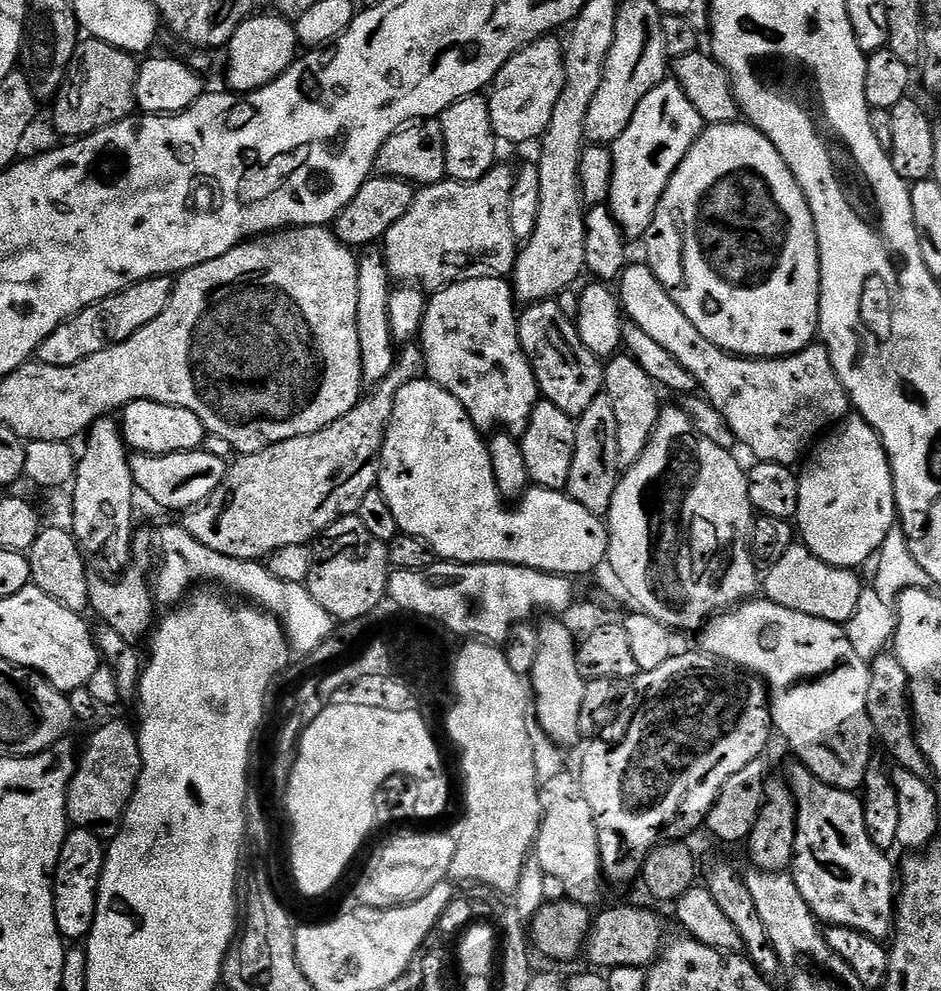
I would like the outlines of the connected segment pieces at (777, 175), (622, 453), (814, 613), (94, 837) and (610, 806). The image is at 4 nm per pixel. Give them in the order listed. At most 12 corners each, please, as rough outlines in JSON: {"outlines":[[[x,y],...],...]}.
{"outlines":[[[747,122],[709,124],[642,241],[741,358],[820,326],[806,194]],[[633,356],[604,364],[618,421],[617,465],[636,464],[662,411]],[[794,542],[762,576],[786,610],[847,625],[865,590]],[[73,827],[52,877],[65,941],[94,926],[105,841]],[[703,650],[578,779],[600,871],[628,884],[705,827],[774,736],[759,676]]]}

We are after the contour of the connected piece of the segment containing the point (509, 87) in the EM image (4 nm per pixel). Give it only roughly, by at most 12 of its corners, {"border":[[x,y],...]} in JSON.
{"border":[[536,40],[492,81],[501,141],[539,141],[564,85],[561,41]]}

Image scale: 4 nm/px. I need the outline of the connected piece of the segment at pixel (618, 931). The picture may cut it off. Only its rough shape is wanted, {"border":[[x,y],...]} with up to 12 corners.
{"border":[[608,908],[592,921],[586,957],[600,970],[647,969],[664,924],[644,908]]}

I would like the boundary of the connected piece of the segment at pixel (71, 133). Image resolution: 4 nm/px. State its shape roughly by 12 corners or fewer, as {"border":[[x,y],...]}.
{"border":[[77,43],[52,124],[88,136],[137,111],[138,60]]}

